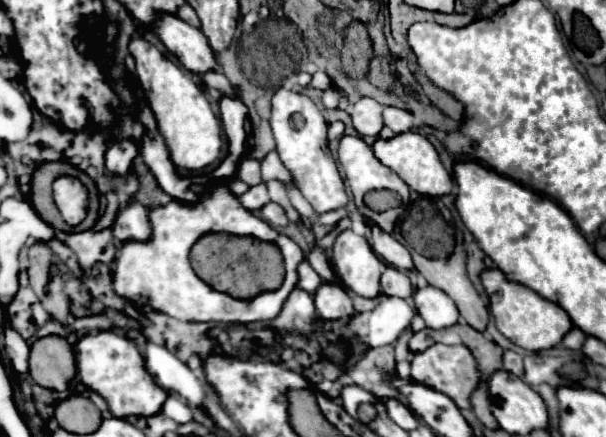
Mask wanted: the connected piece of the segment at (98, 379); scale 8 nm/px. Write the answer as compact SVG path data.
M99 331L79 339L75 345L75 359L82 383L107 401L109 411L115 417L123 419L129 415L135 417L157 415L169 395L147 373L145 361L137 351L135 343L131 339L115 335L113 331Z

